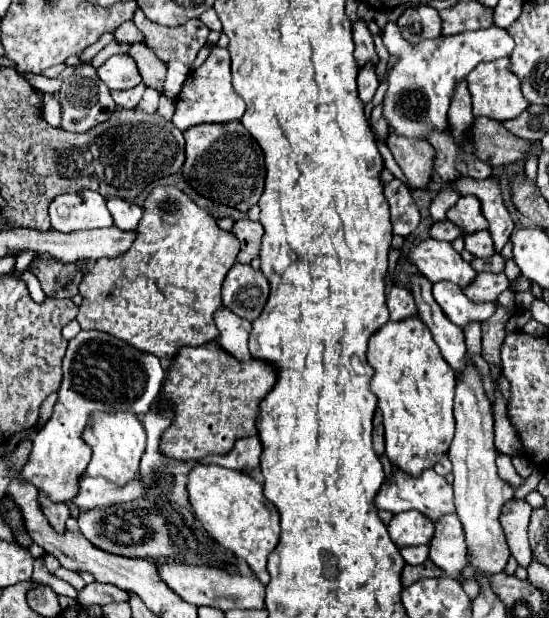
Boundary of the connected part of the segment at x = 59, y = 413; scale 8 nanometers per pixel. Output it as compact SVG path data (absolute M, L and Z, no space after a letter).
M82 330L68 342L62 370L64 378L58 390L54 414L34 436L32 452L28 464L22 468L22 476L36 488L48 492L52 500L70 502L78 492L80 476L84 476L92 456L92 450L82 440L82 430L88 422L88 416L96 410L128 410L132 414L146 414L160 394L164 370L154 354L140 352L126 342L98 330Z

